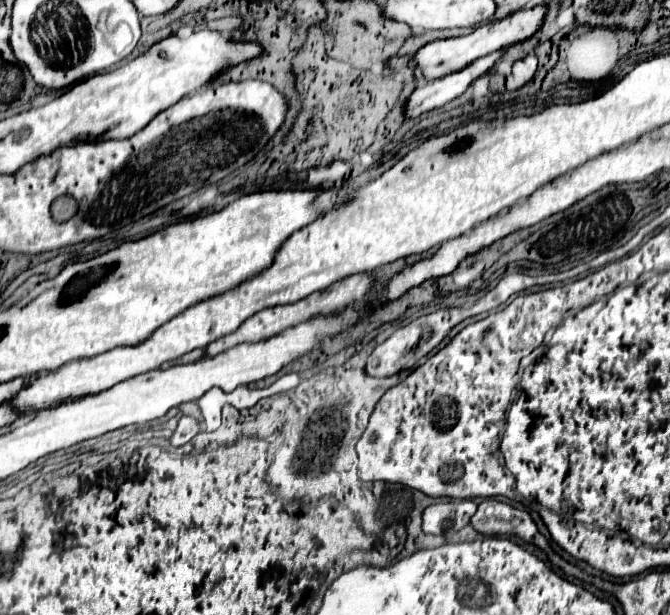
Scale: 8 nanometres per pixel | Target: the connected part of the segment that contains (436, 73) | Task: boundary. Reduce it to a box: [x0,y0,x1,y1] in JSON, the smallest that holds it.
[415,4,547,80]

